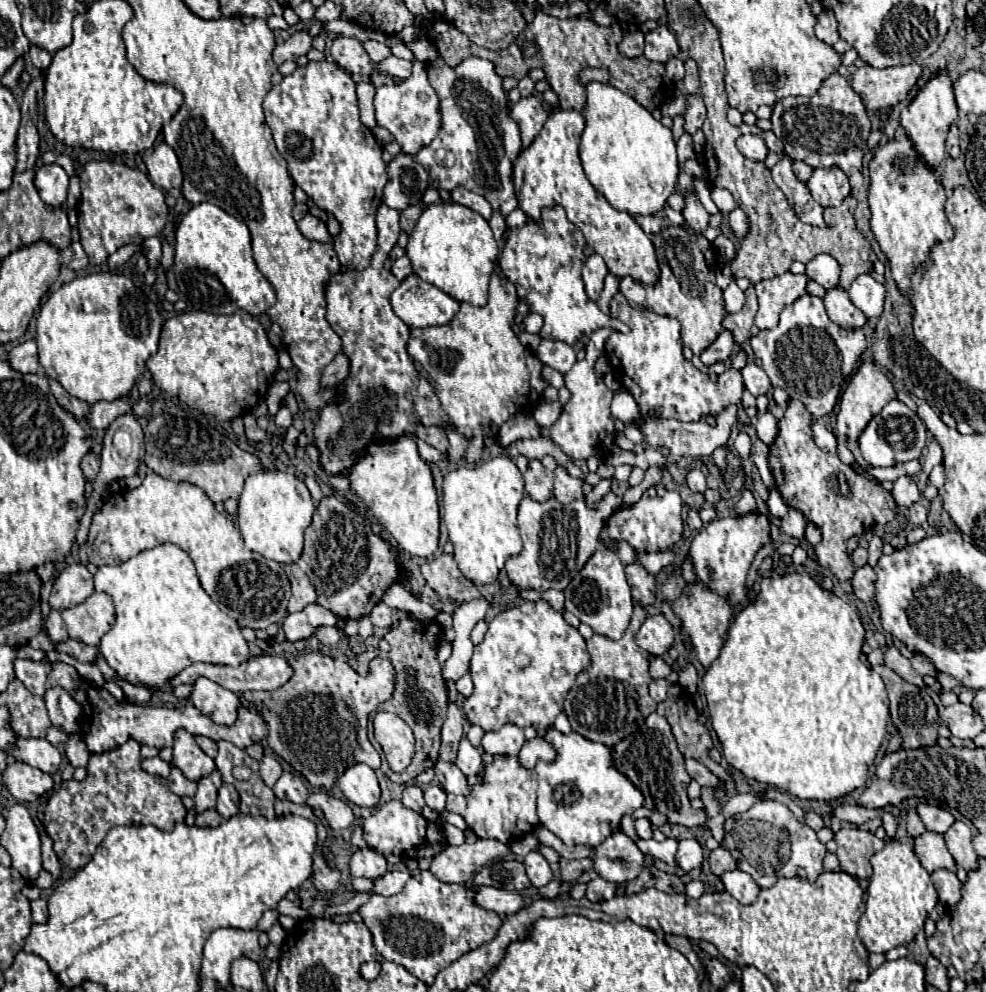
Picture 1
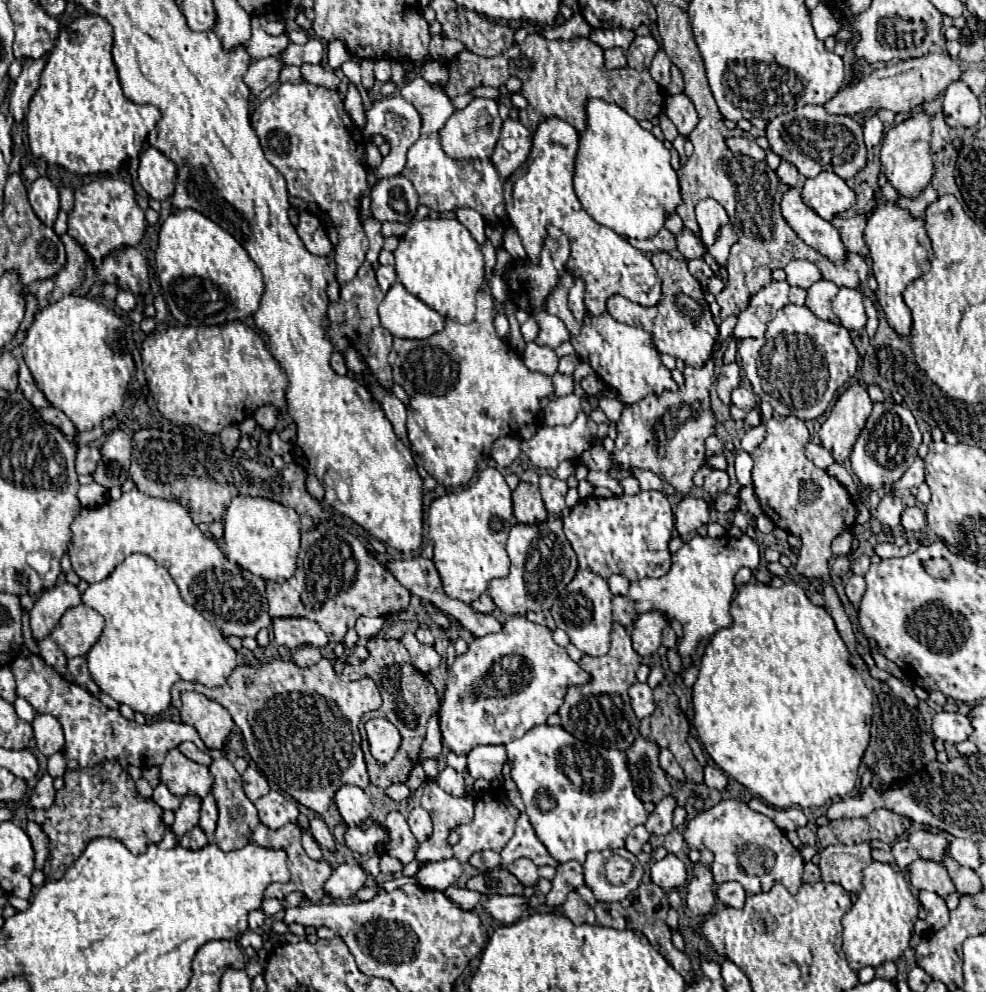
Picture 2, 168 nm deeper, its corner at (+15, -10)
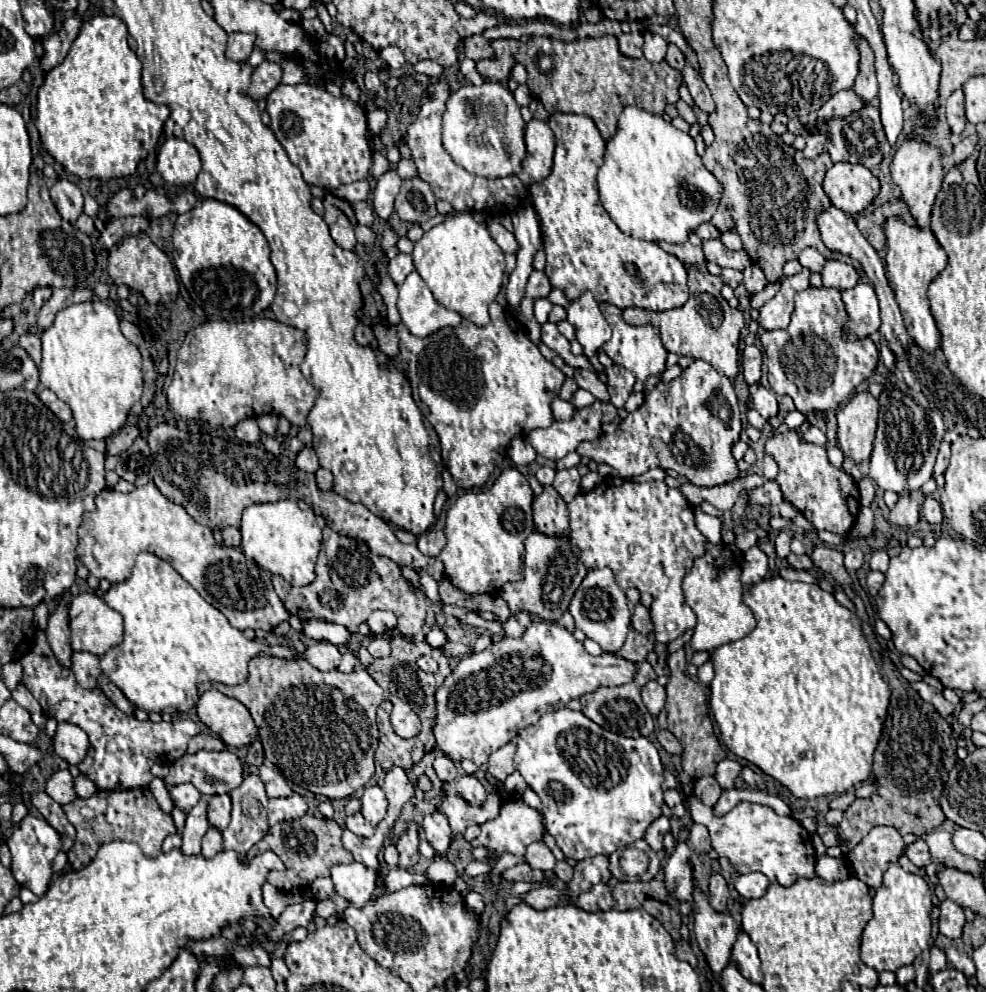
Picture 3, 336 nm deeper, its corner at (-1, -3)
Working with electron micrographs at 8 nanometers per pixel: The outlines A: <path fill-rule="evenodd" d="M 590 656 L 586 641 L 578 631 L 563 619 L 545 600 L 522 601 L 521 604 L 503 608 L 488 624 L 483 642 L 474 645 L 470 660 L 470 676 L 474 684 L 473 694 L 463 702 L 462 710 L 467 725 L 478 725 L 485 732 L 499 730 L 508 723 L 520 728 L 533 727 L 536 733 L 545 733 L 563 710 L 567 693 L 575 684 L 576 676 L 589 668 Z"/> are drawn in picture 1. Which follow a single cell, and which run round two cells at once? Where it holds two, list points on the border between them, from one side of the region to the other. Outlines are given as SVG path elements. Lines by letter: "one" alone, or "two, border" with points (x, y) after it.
A: one

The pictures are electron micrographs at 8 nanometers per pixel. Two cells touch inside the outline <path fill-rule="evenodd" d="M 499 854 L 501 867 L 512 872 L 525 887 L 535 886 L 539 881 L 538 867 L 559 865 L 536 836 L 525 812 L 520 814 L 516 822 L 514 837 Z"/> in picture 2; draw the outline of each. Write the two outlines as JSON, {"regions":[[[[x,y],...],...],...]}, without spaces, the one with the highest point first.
{"regions":[[[[522,812],[516,822],[514,837],[499,852],[501,858],[501,867],[507,868],[518,858],[529,858],[537,867],[542,865],[550,865],[558,867],[556,862],[549,854],[546,846],[540,842],[535,834],[534,827],[530,823],[530,819]]],[[[518,858],[507,866],[507,870],[512,872],[525,887],[535,886],[539,881],[538,867],[529,858]]]]}

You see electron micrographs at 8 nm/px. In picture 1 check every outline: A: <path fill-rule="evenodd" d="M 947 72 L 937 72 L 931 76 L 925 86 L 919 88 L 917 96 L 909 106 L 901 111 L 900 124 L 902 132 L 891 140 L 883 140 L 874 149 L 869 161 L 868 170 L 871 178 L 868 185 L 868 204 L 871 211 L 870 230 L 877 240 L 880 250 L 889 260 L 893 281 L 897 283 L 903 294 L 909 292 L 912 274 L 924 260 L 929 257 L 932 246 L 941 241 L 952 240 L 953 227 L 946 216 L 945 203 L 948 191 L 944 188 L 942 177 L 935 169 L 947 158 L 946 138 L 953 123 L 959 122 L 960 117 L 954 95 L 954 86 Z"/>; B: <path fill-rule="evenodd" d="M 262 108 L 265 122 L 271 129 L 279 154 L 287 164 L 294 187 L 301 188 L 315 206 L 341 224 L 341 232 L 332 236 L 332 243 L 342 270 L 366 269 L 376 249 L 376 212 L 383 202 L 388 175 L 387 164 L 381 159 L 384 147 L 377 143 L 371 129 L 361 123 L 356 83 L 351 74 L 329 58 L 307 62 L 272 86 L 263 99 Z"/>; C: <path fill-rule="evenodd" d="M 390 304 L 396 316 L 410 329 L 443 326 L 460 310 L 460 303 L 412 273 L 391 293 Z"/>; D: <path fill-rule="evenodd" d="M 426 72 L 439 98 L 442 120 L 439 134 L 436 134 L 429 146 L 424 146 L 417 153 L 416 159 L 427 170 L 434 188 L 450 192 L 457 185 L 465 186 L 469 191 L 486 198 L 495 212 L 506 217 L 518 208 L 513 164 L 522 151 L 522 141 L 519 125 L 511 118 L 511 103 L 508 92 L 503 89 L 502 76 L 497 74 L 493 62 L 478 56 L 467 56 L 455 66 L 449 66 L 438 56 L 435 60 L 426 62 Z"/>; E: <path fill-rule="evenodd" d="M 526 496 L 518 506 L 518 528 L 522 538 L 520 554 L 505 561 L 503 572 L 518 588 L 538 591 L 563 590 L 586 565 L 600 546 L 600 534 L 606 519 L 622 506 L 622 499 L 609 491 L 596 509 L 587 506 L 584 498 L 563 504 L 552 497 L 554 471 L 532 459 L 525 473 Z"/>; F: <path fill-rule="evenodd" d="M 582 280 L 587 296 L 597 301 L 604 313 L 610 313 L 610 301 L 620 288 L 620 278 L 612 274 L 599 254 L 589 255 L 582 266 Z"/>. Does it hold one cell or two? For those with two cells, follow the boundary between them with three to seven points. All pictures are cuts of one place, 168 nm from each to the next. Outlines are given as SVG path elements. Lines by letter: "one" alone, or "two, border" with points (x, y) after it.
A: two, border (902, 132), (912, 141), (914, 148), (922, 159), (928, 165), (935, 168)
B: one
C: one
D: one
E: two, border (526, 495), (536, 501), (544, 501), (548, 497), (552, 497)
F: two, border (608, 271), (603, 286), (596, 300)

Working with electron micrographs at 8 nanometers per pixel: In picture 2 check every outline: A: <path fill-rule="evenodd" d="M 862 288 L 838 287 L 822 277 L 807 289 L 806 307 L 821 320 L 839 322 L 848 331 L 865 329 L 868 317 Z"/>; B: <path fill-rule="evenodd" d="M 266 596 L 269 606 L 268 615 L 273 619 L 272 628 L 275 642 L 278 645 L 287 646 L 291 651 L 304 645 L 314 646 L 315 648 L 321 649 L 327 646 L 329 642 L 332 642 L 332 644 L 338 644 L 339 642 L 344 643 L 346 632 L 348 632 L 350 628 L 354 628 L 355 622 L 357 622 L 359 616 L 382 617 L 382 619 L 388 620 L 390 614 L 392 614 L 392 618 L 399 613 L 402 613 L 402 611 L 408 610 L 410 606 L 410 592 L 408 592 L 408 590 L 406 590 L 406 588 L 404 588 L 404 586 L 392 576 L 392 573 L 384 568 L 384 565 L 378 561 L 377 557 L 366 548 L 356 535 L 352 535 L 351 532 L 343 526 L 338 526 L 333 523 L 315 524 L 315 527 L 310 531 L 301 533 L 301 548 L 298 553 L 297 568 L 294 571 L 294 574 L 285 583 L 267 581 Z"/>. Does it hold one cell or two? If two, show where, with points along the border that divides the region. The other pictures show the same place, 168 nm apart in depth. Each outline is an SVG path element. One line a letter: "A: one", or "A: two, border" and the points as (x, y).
A: two, border (839, 287), (831, 300), (831, 310), (838, 321)
B: two, border (273, 619), (283, 616), (311, 619), (327, 635), (329, 641)

